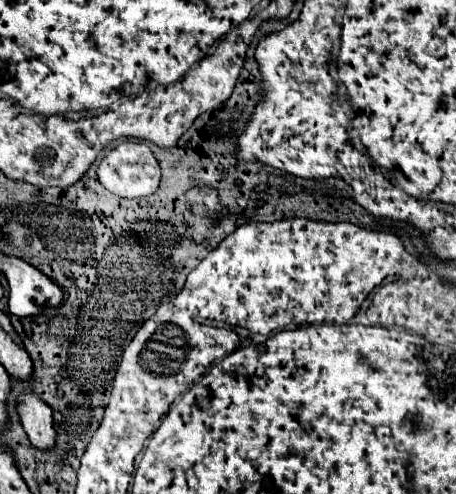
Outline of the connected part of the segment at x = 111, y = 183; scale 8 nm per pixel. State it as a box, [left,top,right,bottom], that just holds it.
[97,141,161,197]

